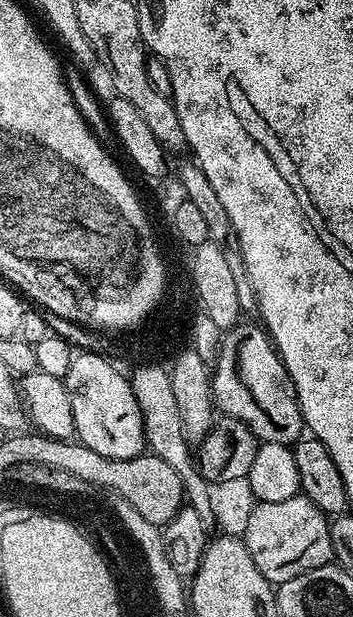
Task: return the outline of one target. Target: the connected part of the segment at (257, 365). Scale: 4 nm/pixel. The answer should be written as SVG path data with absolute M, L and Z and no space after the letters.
M240 321L222 336L211 371L211 398L224 416L239 419L260 443L294 444L304 434L297 393L271 336L258 322Z

